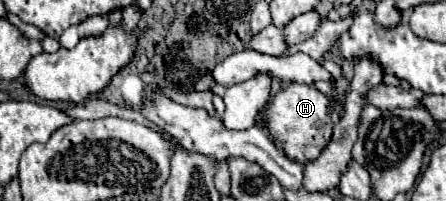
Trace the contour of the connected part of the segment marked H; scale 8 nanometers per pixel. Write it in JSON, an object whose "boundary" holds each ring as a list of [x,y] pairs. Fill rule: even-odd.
{"boundary":[[[290,83],[288,87],[276,93],[274,101],[268,103],[268,109],[260,113],[260,117],[266,119],[272,139],[278,139],[278,143],[286,143],[282,151],[290,159],[298,163],[306,163],[320,155],[320,145],[326,147],[326,143],[330,141],[330,135],[332,135],[330,113],[332,113],[330,101],[326,99],[324,93],[320,93],[316,87],[310,87],[310,85]]]}

